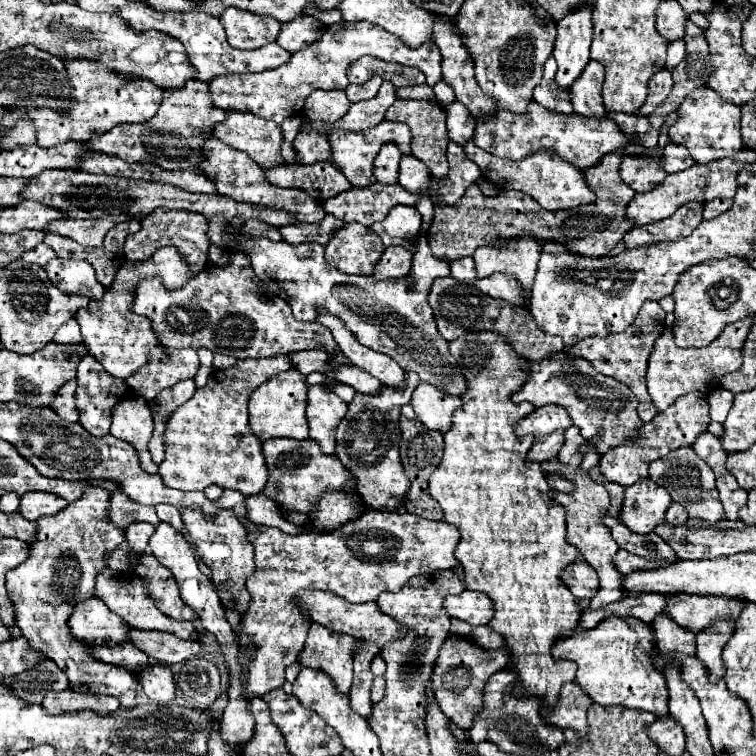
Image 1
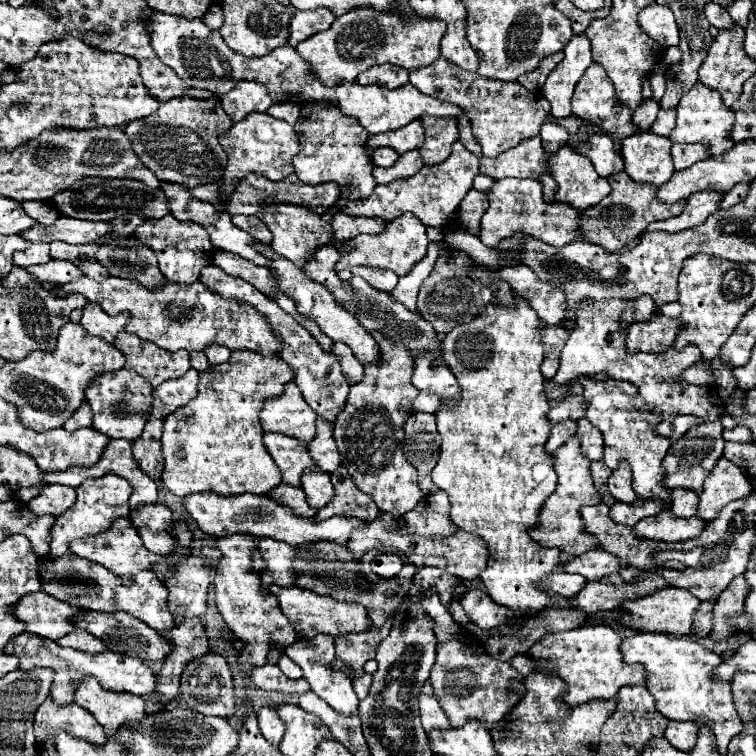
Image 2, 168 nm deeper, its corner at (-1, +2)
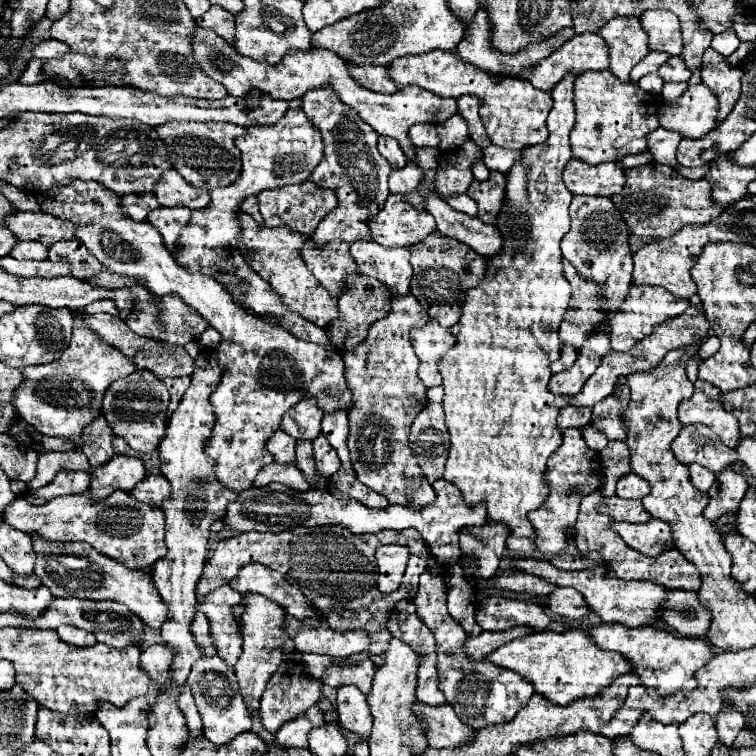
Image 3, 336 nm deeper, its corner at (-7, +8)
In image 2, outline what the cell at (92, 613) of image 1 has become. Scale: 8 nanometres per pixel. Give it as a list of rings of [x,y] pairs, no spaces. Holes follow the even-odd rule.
[[[44,591],[28,593],[16,605],[16,617],[26,623],[26,631],[58,641],[60,637],[78,629],[74,617],[86,613],[82,607],[72,607],[66,601],[54,599]]]

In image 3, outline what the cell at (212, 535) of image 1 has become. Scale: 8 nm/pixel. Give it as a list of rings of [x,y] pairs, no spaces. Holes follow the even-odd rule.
[[[244,595],[242,605],[244,605],[244,613],[242,613],[244,651],[238,659],[238,663],[234,665],[234,671],[236,671],[238,687],[244,697],[246,709],[252,715],[260,709],[260,697],[264,693],[266,681],[270,679],[274,669],[278,669],[284,663],[284,655],[294,653],[294,643],[290,641],[290,637],[286,637],[286,633],[282,629],[286,611],[280,605],[274,605],[274,601],[270,601],[266,597],[258,597],[258,595]],[[278,657],[282,657],[282,661],[278,661]]]

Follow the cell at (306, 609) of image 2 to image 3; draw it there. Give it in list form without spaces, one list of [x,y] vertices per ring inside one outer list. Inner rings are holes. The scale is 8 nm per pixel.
[[[246,563],[238,571],[236,579],[230,581],[230,587],[240,595],[246,593],[264,595],[266,599],[282,605],[282,609],[286,609],[286,613],[296,619],[322,617],[322,613],[314,609],[306,597],[302,597],[302,591],[298,587],[288,583],[274,569],[268,569],[266,565],[260,563]]]

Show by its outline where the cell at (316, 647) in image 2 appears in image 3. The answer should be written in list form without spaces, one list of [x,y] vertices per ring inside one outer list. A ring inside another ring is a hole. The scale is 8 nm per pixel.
[[[352,685],[338,689],[338,721],[344,729],[368,739],[372,731],[372,717],[366,705],[366,695]]]

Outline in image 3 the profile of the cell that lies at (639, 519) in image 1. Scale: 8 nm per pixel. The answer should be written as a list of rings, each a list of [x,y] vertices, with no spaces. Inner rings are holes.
[[[602,497],[598,511],[608,515],[610,519],[616,521],[628,521],[628,523],[646,523],[650,521],[650,515],[646,509],[642,509],[640,501],[626,501],[620,497]]]

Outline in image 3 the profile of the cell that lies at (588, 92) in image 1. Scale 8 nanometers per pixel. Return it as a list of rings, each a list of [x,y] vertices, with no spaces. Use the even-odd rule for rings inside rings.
[[[608,69],[588,71],[574,81],[574,107],[576,123],[570,131],[572,155],[588,165],[618,161],[624,155],[648,151],[646,135],[658,129],[654,95],[642,91],[636,83],[618,81]]]

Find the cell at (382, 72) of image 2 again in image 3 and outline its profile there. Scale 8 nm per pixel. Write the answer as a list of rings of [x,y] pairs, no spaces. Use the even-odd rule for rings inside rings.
[[[348,63],[348,69],[350,69],[350,75],[354,77],[354,81],[358,81],[358,85],[368,91],[386,93],[386,95],[392,95],[396,91],[394,81],[390,81],[390,77],[386,73],[386,67]]]

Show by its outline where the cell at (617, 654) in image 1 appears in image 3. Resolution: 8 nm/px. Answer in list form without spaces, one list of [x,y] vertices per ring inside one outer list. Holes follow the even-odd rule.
[[[570,629],[568,633],[530,633],[494,649],[486,659],[498,667],[522,675],[534,685],[538,695],[542,693],[542,697],[554,705],[570,705],[576,699],[592,697],[598,693],[598,689],[610,685],[614,677],[630,673],[630,663],[626,663],[620,653],[598,649],[594,643],[590,643],[590,637],[586,637],[582,629]]]

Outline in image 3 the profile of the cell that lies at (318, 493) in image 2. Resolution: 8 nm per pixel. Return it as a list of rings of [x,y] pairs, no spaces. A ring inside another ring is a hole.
[[[296,441],[296,465],[298,469],[306,475],[308,483],[312,487],[326,487],[326,481],[316,481],[316,475],[314,475],[314,457],[312,457],[312,443],[310,441]]]

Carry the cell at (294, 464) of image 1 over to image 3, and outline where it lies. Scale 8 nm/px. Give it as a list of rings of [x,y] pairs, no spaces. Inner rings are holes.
[[[280,429],[266,441],[266,449],[270,449],[274,461],[278,463],[294,463],[294,445],[296,441]]]

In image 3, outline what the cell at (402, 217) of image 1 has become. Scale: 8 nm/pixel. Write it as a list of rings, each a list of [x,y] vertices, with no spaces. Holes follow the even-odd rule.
[[[354,241],[350,251],[360,273],[384,283],[392,297],[410,293],[410,249],[386,251],[374,241]]]

